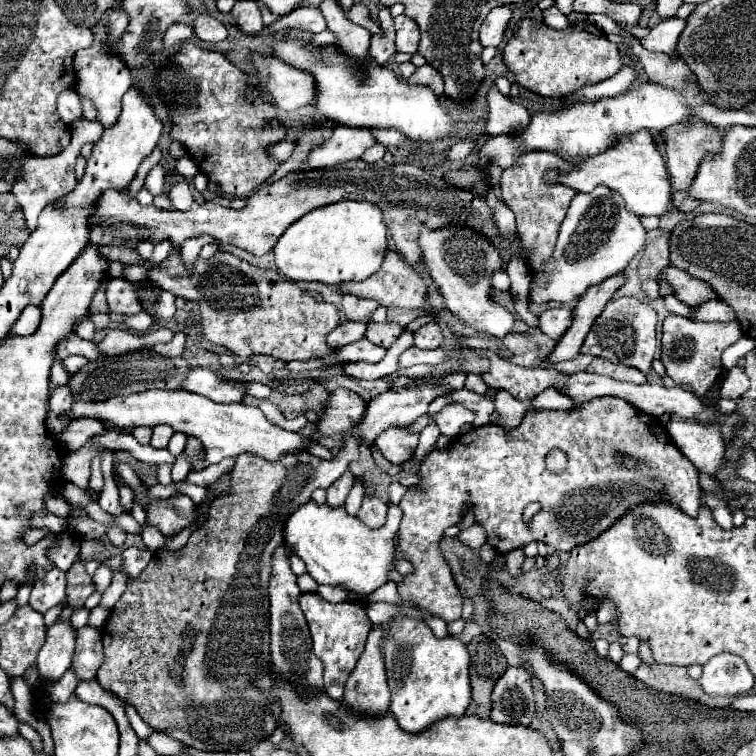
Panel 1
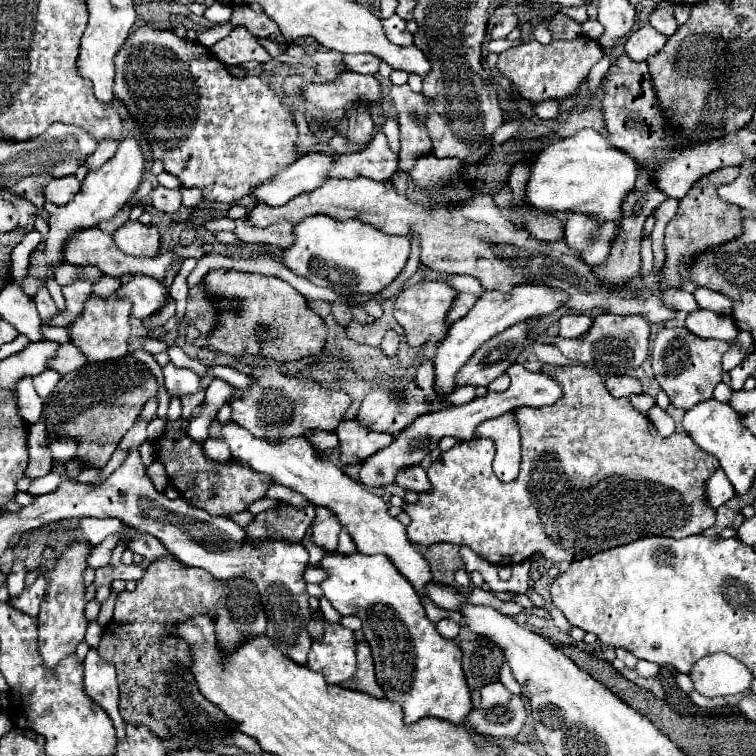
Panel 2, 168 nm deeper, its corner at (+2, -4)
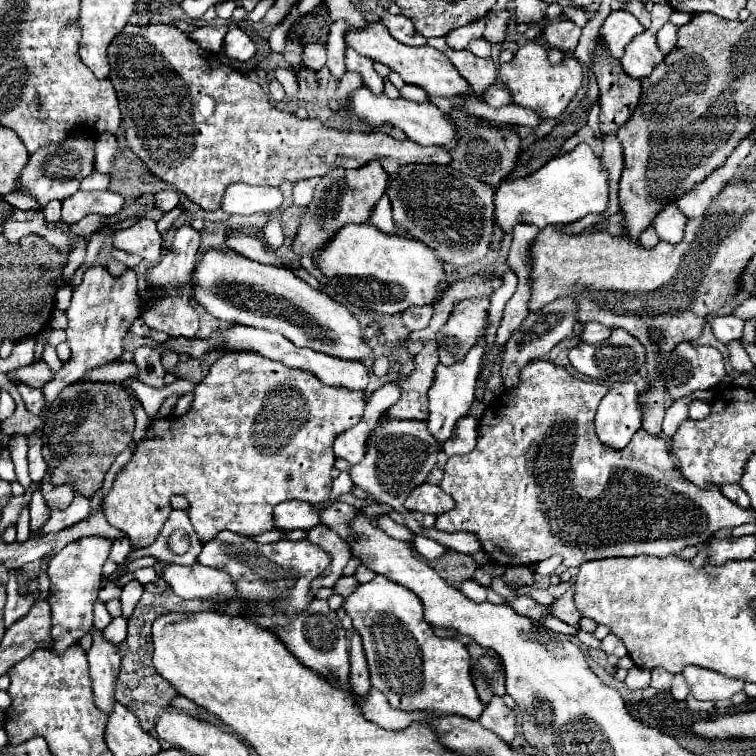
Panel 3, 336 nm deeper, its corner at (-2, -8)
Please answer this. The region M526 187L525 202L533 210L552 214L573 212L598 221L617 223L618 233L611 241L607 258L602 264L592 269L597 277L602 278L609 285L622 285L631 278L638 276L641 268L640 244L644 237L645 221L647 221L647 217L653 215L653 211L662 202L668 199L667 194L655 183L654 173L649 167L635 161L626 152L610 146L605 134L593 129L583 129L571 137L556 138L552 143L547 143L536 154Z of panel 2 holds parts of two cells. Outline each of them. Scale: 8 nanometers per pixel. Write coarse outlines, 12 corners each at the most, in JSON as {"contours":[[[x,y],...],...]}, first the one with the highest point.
{"contours":[[[583,129],[536,154],[533,210],[620,219],[638,168]],[[639,161],[618,233],[594,274],[609,285],[638,276],[645,221],[668,199]]]}

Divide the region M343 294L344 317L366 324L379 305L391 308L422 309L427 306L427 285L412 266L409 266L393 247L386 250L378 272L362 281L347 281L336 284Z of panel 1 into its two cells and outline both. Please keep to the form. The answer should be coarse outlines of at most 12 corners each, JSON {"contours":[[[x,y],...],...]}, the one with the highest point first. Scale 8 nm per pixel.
{"contours":[[[393,247],[378,272],[336,284],[391,308],[427,306],[427,285]],[[343,295],[344,317],[366,324],[379,307],[371,299]]]}

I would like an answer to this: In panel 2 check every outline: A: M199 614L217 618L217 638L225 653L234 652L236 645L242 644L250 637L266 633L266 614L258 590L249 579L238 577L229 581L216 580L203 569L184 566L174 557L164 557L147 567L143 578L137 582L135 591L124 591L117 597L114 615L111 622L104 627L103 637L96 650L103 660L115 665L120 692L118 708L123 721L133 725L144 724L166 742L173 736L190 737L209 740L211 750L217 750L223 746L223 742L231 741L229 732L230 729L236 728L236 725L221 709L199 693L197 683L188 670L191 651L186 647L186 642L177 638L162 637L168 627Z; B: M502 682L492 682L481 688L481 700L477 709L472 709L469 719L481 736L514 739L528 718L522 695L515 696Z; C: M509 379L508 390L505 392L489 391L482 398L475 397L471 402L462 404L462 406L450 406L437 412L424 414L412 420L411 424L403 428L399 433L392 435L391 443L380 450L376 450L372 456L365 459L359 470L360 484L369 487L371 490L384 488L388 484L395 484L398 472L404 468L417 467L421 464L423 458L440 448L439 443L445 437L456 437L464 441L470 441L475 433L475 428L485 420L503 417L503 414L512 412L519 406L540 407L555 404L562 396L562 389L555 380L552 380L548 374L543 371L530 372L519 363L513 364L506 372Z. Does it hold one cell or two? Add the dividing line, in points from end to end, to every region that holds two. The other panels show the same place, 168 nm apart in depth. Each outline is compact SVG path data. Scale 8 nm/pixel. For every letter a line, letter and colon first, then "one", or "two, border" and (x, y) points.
A: one
B: one
C: one

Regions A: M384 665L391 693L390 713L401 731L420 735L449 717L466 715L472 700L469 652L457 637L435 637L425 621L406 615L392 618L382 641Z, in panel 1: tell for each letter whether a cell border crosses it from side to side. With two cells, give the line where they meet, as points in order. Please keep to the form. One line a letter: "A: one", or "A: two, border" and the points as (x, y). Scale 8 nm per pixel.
A: one

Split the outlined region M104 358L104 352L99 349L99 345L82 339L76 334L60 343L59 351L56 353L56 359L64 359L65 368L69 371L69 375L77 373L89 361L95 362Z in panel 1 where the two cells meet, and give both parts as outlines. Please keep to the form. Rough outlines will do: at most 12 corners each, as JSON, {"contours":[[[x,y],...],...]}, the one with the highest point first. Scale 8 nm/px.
{"contours":[[[76,334],[60,343],[56,359],[81,355],[93,362],[105,358],[95,342]],[[81,355],[64,359],[69,375],[77,373],[90,360]]]}

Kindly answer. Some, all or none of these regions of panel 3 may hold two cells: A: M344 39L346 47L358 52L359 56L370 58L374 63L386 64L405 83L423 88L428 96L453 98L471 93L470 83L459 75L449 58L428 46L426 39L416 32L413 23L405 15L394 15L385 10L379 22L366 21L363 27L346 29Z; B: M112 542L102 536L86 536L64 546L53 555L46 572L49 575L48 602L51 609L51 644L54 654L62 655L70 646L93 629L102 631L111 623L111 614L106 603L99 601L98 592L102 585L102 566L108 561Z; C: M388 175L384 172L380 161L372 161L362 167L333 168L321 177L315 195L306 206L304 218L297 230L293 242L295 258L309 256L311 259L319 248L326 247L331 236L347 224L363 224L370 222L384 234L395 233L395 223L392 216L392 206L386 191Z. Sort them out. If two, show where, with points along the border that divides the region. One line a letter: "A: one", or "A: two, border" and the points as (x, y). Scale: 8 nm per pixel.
A: two, border (379, 21), (402, 43), (408, 45), (425, 44)
B: two, border (97, 598), (93, 604), (94, 628)
C: two, border (386, 192), (378, 199), (369, 216), (369, 221)

